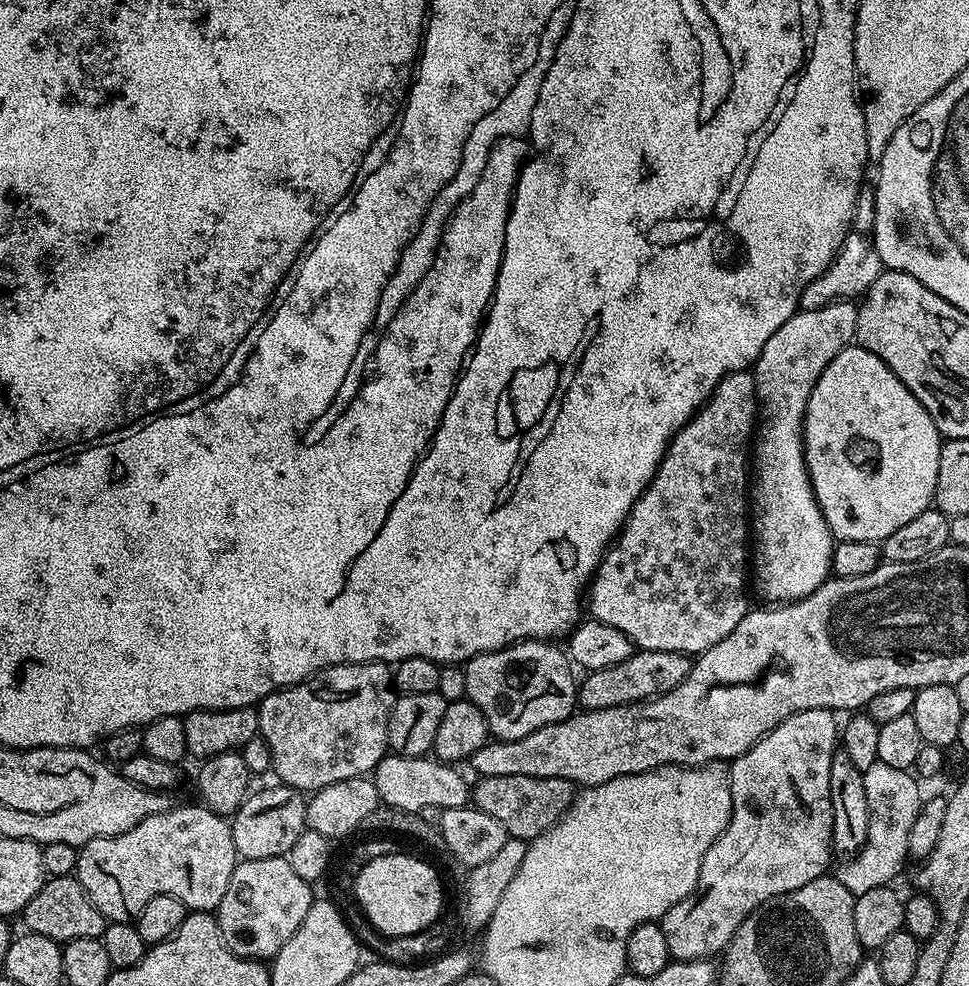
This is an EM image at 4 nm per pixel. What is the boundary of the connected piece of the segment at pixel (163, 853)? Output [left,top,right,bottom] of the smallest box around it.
[76,806,238,922]

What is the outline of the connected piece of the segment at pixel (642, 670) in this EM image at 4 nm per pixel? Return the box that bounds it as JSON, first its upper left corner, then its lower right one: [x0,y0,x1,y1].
[578,651,693,712]

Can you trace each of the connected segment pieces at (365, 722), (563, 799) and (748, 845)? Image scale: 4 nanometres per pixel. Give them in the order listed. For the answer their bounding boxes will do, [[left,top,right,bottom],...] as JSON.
[[258,663,398,794],[474,776,578,842],[658,708,842,960]]

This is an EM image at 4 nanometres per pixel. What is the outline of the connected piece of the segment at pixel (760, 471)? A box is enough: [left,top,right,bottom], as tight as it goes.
[750,299,860,602]

